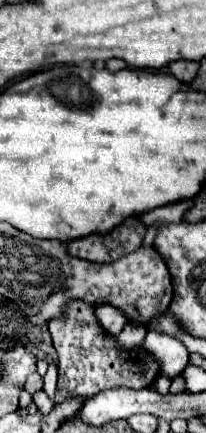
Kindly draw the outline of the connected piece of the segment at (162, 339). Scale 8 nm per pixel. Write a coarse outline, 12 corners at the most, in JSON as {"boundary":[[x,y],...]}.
{"boundary":[[148,331],[144,349],[160,364],[160,375],[173,379],[188,365],[184,345]]}

